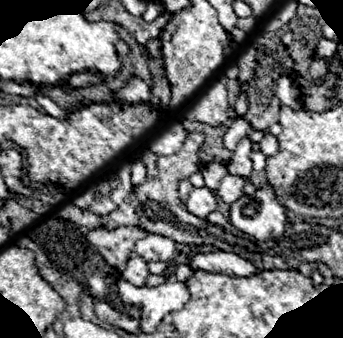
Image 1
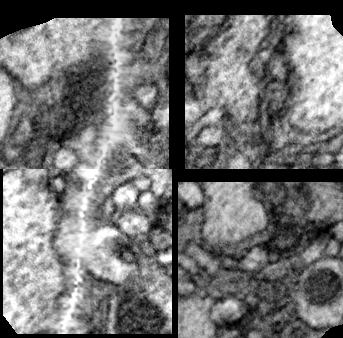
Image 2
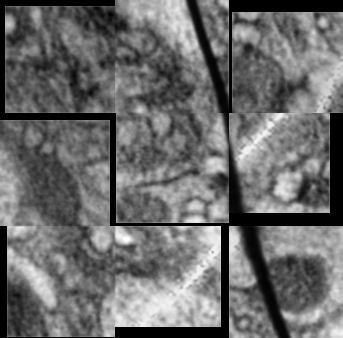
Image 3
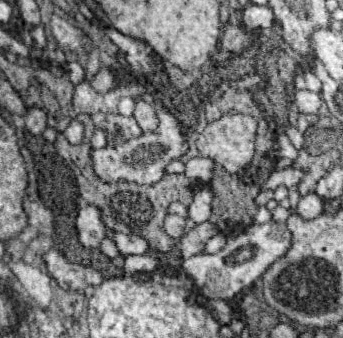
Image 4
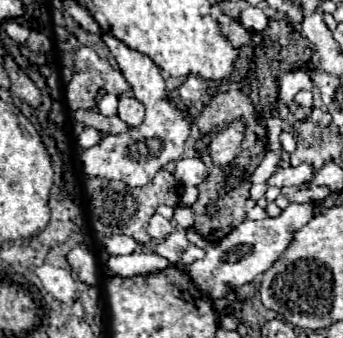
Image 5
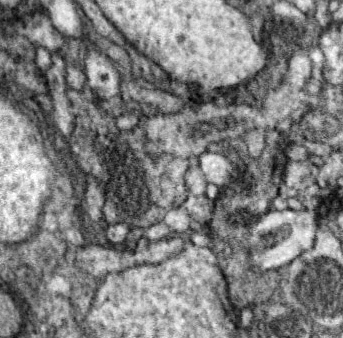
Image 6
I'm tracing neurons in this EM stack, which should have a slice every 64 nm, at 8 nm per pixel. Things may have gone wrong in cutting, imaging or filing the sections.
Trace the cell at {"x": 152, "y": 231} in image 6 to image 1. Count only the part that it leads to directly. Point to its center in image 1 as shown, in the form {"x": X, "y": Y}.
{"x": 156, "y": 247}

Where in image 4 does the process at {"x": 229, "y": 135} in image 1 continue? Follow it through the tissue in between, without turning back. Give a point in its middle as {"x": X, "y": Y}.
{"x": 290, "y": 177}

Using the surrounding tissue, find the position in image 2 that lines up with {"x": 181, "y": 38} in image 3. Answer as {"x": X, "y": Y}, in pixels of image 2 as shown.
{"x": 298, "y": 108}

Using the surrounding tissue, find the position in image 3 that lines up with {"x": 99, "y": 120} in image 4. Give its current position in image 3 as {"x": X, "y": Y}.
{"x": 101, "y": 129}

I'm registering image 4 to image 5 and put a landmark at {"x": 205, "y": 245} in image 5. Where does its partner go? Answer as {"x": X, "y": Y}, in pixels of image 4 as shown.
{"x": 219, "y": 243}

